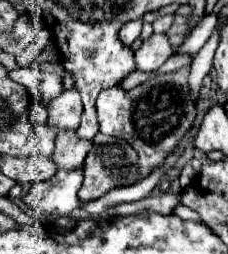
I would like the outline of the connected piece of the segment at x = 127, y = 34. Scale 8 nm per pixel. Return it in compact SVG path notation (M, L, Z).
M131 20L131 24L123 24L123 28L119 30L119 38L125 46L131 46L133 40L137 40L141 36L141 20Z

